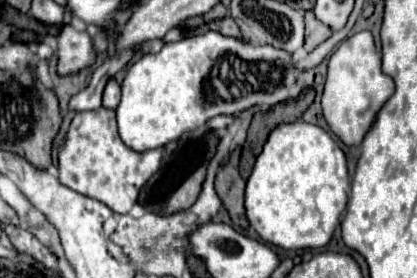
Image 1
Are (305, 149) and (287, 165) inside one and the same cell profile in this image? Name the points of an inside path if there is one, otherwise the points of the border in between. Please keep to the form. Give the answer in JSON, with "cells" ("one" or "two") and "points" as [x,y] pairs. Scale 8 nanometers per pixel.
{"cells":"one","points":[[303,160]]}

